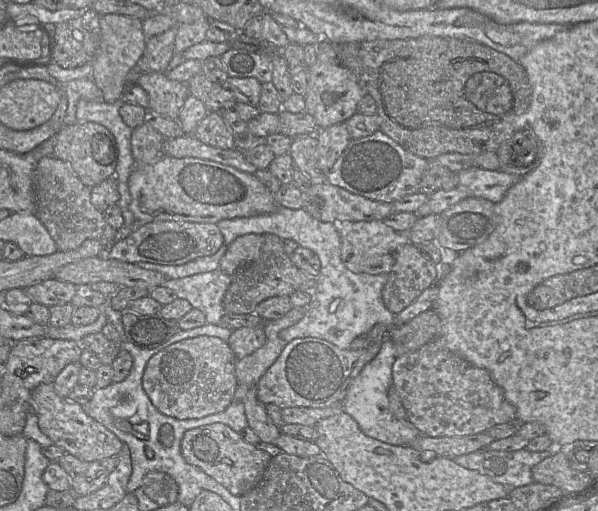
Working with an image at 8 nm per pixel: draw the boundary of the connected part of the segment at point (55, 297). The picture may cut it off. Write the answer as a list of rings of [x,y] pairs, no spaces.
[[[52,278],[27,287],[25,292],[32,302],[51,307],[71,303],[76,289],[72,283]]]

